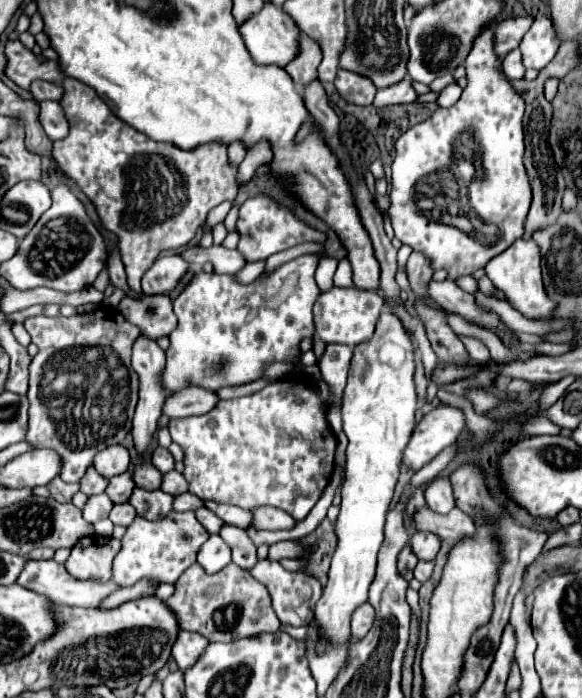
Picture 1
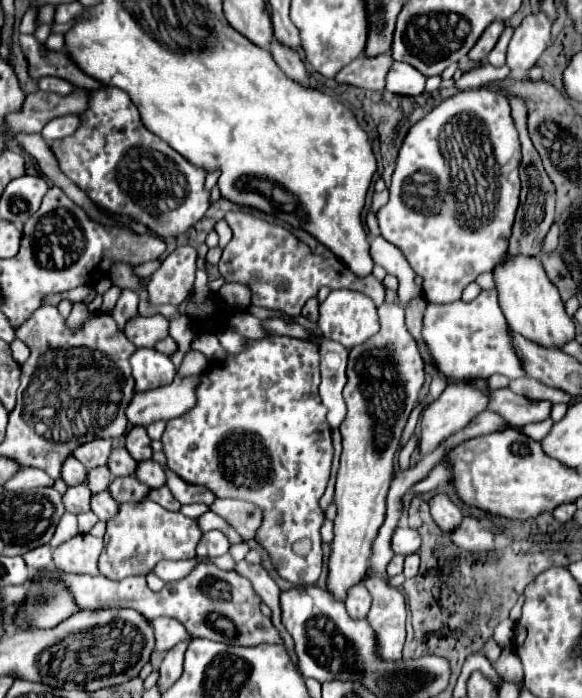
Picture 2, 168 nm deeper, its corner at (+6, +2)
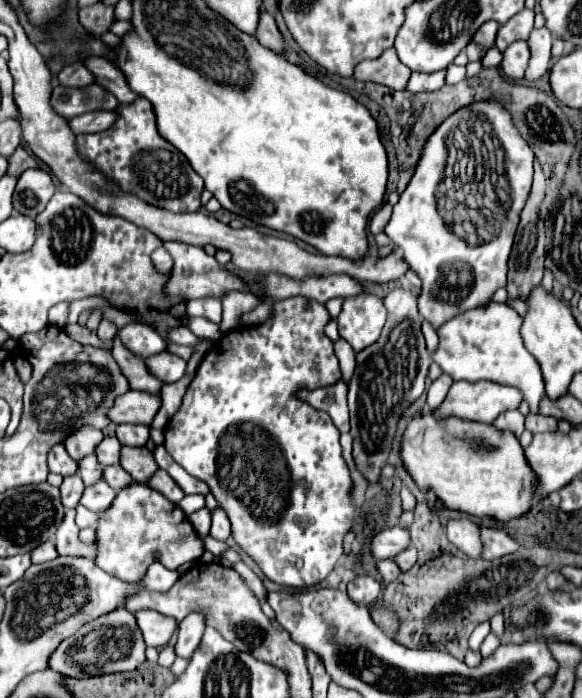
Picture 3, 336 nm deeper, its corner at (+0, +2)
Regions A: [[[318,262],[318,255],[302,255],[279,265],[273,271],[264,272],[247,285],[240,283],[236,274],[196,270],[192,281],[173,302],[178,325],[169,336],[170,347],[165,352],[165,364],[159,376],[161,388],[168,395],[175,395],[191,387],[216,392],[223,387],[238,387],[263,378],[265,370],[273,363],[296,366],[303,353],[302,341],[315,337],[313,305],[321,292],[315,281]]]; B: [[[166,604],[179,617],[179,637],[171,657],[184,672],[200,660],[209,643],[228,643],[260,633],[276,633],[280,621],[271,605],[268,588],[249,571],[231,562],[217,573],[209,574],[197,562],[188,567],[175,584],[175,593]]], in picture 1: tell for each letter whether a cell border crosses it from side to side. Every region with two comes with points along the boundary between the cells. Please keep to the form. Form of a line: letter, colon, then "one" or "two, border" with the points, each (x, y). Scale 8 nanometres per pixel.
A: one
B: two, border (181, 630), (197, 632), (209, 642)

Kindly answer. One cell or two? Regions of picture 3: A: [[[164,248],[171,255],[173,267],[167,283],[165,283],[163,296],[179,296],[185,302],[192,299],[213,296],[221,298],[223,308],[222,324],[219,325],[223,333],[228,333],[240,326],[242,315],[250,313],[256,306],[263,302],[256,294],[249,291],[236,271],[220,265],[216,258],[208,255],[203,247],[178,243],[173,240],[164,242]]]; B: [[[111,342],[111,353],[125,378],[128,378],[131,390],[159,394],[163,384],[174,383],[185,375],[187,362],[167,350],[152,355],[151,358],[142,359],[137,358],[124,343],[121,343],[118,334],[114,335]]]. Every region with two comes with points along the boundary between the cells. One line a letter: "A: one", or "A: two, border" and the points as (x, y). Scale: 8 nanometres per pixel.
A: two, border (247, 289), (230, 289), (221, 298)
B: two, border (144, 359), (143, 362), (147, 370), (163, 383)

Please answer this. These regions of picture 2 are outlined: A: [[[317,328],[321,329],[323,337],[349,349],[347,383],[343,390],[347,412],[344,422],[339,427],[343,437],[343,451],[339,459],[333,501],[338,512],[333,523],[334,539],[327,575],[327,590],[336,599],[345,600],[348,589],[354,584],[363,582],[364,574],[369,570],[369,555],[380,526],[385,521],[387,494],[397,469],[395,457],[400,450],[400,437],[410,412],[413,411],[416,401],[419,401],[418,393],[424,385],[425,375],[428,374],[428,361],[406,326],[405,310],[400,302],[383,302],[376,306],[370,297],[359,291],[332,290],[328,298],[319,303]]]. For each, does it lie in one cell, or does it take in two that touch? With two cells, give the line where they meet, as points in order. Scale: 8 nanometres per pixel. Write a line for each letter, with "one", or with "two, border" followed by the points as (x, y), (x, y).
A: two, border (377, 306), (376, 314), (380, 325), (379, 328), (365, 341), (349, 349)

